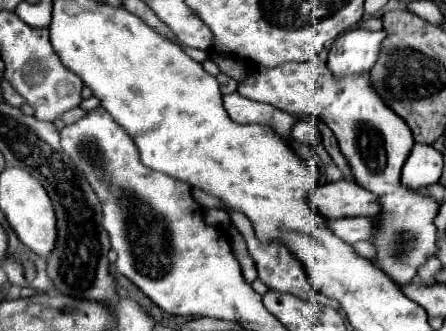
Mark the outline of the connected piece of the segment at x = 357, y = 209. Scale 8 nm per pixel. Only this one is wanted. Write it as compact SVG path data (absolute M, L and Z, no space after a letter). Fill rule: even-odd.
M340 179L320 185L312 193L312 201L326 219L376 215L380 213L380 203L374 193L360 187L354 181Z

